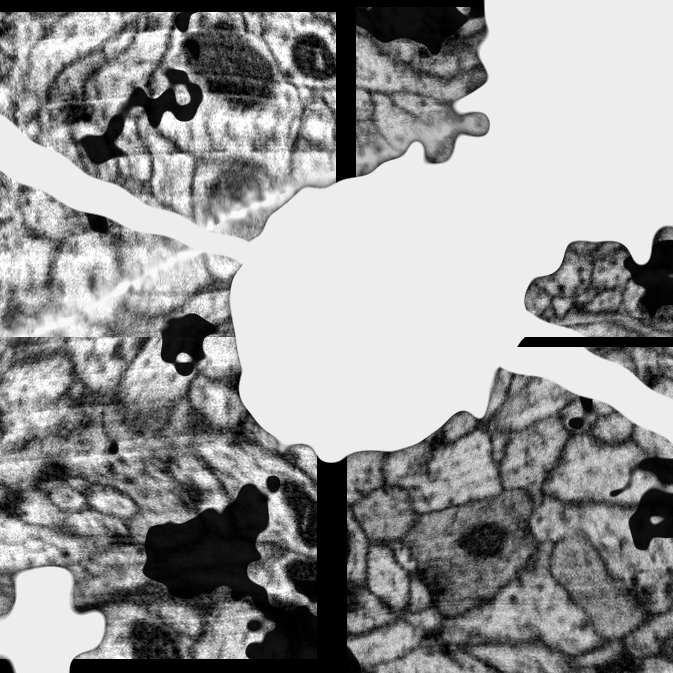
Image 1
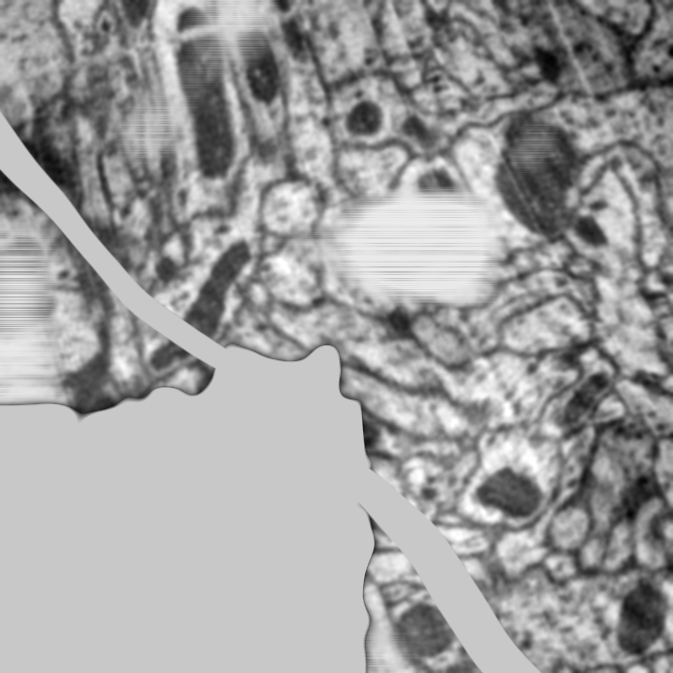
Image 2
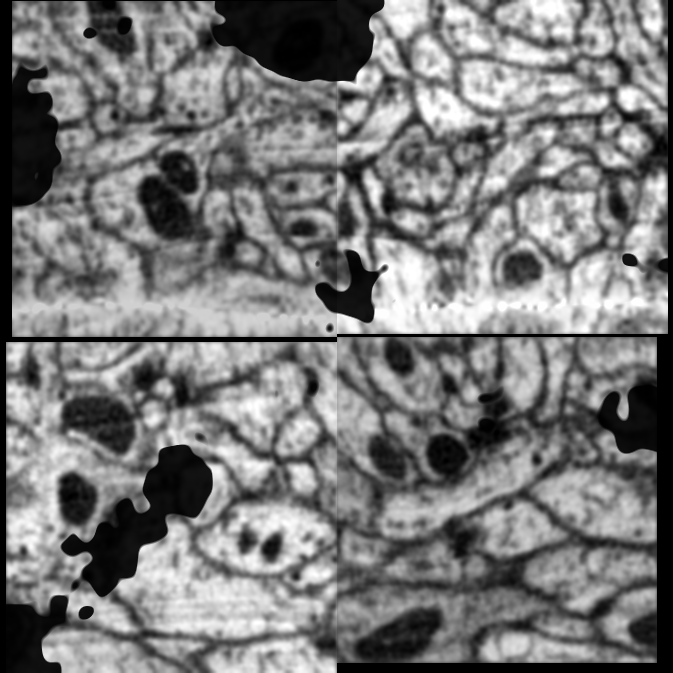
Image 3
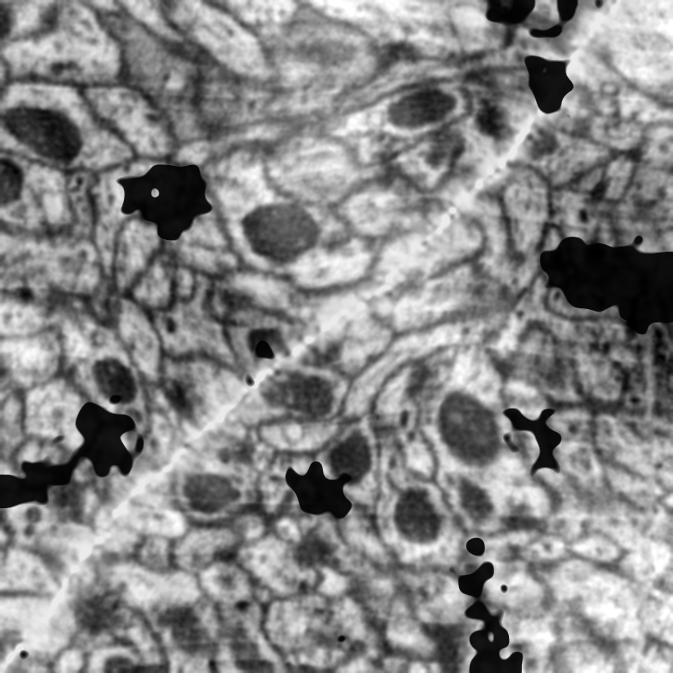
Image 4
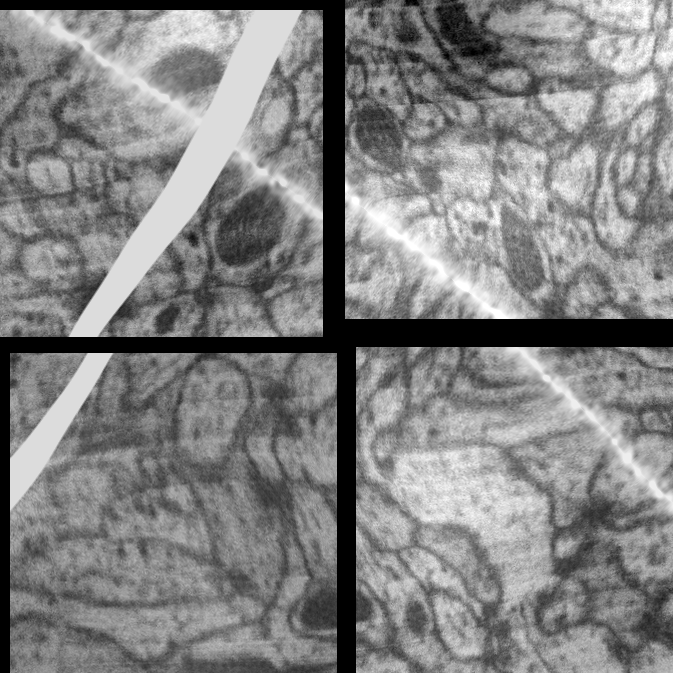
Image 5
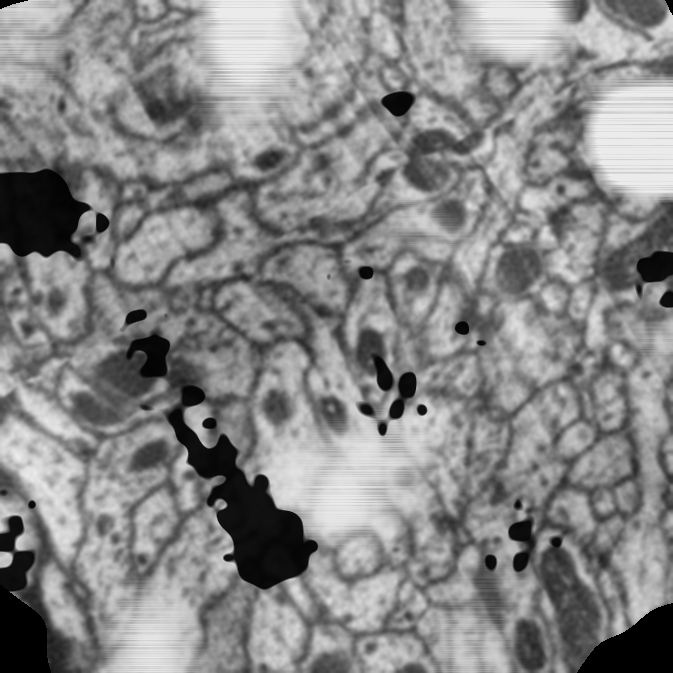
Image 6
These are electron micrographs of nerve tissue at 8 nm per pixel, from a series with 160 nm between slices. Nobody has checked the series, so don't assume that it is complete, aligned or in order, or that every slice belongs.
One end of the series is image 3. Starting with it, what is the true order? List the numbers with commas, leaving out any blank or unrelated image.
3, 4, 6, 5, 1, 2

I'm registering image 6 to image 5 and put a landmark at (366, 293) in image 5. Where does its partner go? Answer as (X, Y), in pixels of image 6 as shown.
(372, 304)

